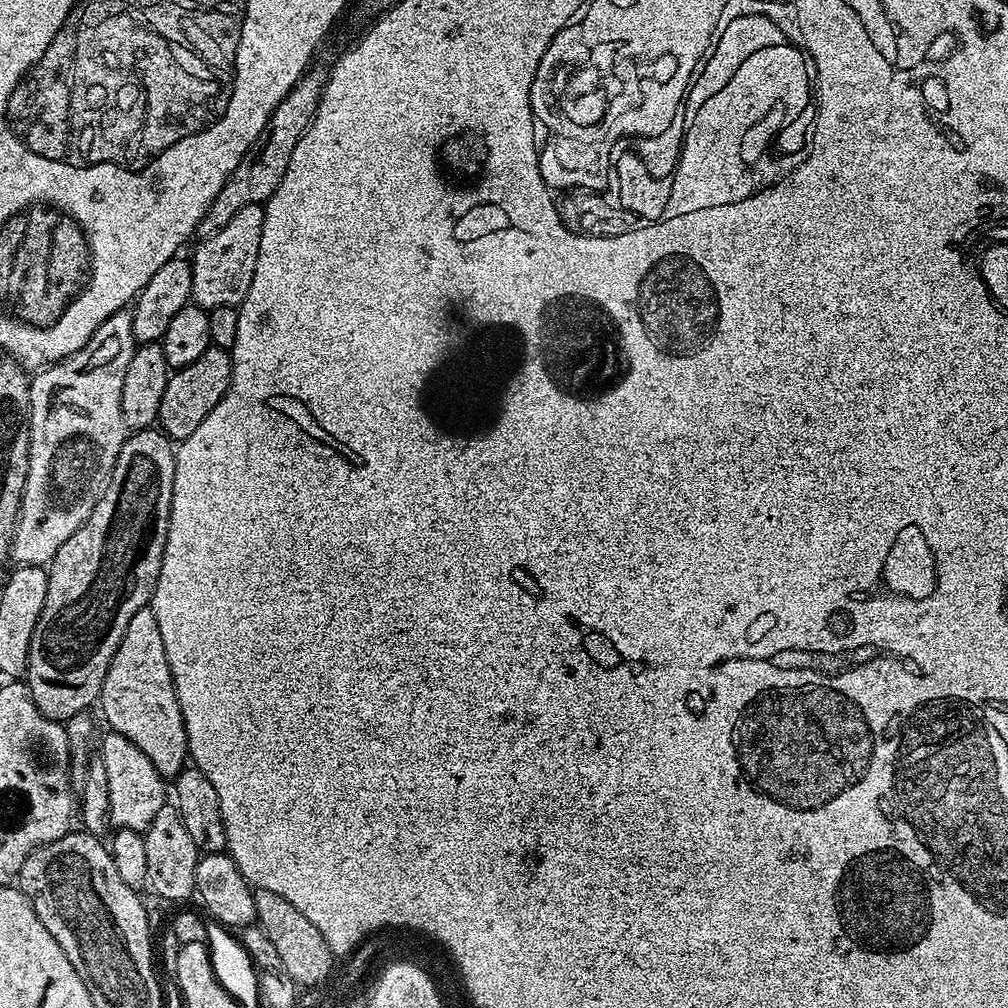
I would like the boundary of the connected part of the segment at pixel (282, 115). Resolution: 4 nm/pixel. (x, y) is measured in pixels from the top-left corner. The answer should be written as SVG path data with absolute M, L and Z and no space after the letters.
M315 68L300 77L300 81L288 91L286 98L282 98L274 114L270 114L262 134L258 134L254 146L246 150L242 162L234 166L222 190L218 190L218 198L214 198L210 210L206 210L202 222L196 228L197 237L203 238L222 230L222 226L226 226L230 218L238 214L238 210L255 204L263 205L272 197L274 190L278 190L278 182L282 182L282 174L286 174L286 166L290 166L290 154L294 154L294 146L298 146L302 134L306 134L310 122L316 117L320 95L324 92L325 69Z

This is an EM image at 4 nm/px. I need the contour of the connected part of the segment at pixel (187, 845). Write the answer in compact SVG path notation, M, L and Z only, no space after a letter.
M165 802L162 810L154 814L154 822L143 833L146 842L147 883L164 900L193 899L196 891L196 871L201 858L200 849L194 846L194 838L182 826L182 814L175 803Z

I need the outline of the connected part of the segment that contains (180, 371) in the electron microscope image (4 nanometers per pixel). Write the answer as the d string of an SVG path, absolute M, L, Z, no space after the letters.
M210 346L202 354L202 358L190 362L190 366L182 366L175 369L169 375L166 382L166 394L162 394L162 406L160 407L159 431L168 437L169 441L179 442L190 438L198 426L222 402L222 398L228 393L228 387L232 384L232 353L227 347L216 348Z

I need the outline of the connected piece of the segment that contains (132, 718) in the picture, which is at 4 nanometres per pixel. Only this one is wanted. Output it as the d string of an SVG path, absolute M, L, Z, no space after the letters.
M152 607L138 610L126 622L126 634L122 634L122 642L118 642L118 650L114 650L114 658L106 670L106 682L102 682L98 708L104 711L107 727L130 738L161 776L175 778L189 763L186 726L178 706L170 662L166 662L162 630L158 630L158 618L154 618Z

